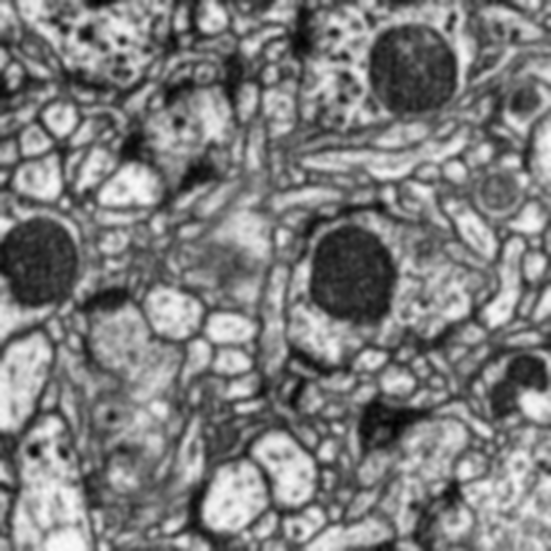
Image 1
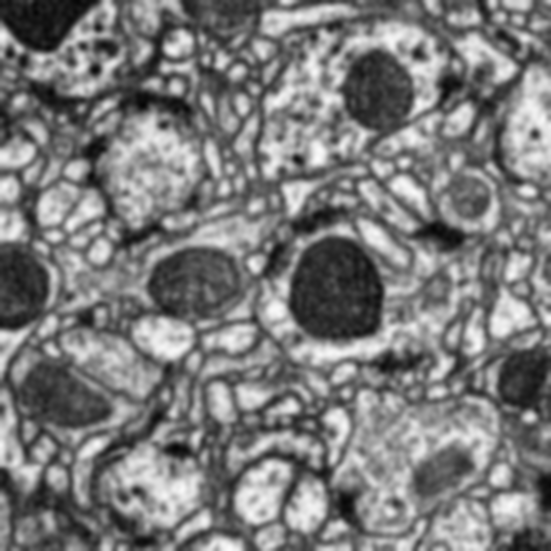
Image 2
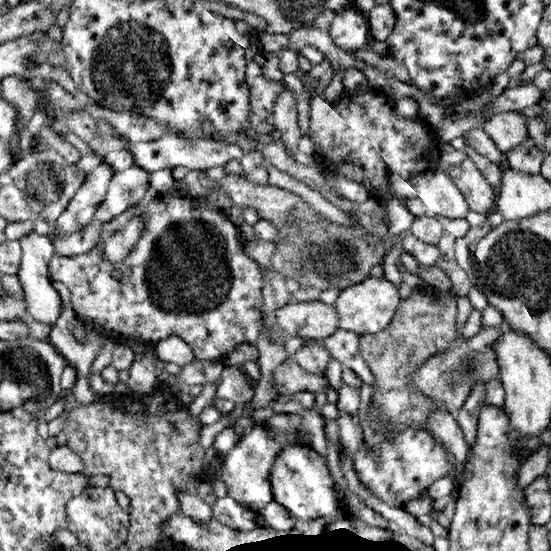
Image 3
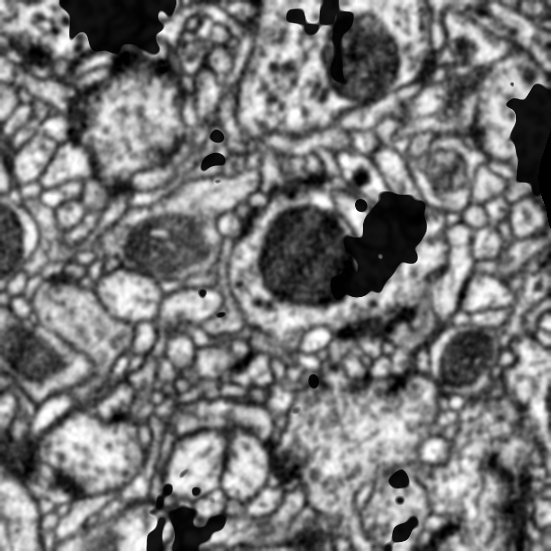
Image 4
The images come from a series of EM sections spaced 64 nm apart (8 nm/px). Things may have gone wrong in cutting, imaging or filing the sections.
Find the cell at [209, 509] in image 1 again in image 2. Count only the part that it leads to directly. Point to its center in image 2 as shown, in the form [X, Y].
[257, 497]

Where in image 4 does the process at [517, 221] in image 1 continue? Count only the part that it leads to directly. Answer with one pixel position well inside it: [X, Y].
[485, 186]

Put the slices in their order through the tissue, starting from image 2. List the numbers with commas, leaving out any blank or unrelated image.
2, 4, 3, 1

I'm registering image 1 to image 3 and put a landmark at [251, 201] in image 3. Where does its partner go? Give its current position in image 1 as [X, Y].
[291, 210]

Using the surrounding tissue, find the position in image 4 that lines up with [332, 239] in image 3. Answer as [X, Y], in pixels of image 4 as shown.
[162, 226]

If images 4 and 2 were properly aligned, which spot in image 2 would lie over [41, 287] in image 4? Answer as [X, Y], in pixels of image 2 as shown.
[73, 330]

